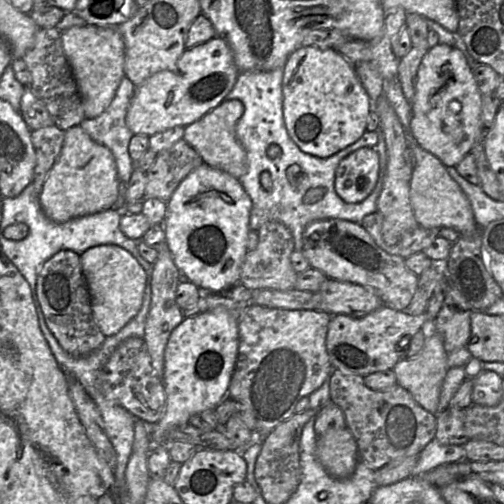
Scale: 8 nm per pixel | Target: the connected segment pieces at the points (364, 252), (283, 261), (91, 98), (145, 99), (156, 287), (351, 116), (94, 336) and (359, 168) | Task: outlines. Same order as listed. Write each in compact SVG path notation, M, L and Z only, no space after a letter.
M323 219L311 222L303 232L302 253L310 267L320 270L328 278L369 287L382 299L384 305L396 310L403 311L408 307L418 287L419 276L407 267L405 259L390 255L381 249L359 223L341 219Z
M270 220L257 231L259 238L255 250L248 251L241 268L239 283L254 289L295 289L297 272L291 264L291 254L295 251L294 238L288 227L280 221Z
M89 24L62 31L61 40L83 103L85 117L95 118L110 105L125 77L124 41L116 27L98 27Z
M219 36L186 49L172 69L157 72L135 87L126 125L133 135L149 137L176 126L189 126L225 100L239 73L231 48Z
M165 245L163 250L158 251L158 258L152 265L150 274L151 303L145 324L144 340L155 374L162 379L164 373L164 353L168 339L174 328L185 318L183 310L176 303L176 290L182 274L176 267L167 245Z
M302 46L292 52L283 66L282 96L290 138L301 151L319 158L328 158L359 140L373 109L354 64L335 49Z
M61 250L46 260L37 276L36 294L48 329L67 353L75 357L85 356L103 344L106 337L93 317L91 296L79 254Z
M362 147L339 163L334 188L346 203L360 203L373 191L379 173L379 154L375 148Z

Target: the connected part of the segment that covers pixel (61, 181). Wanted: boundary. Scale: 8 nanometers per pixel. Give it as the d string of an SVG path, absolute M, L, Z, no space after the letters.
M80 126L64 132L61 152L40 194L44 214L56 223L113 209L120 184L114 156L107 147L95 142Z

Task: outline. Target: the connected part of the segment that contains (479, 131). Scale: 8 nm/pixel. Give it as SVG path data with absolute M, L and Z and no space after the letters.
M438 44L425 54L417 72L411 110L410 136L445 167L456 167L484 139L482 94L464 54L455 47Z

